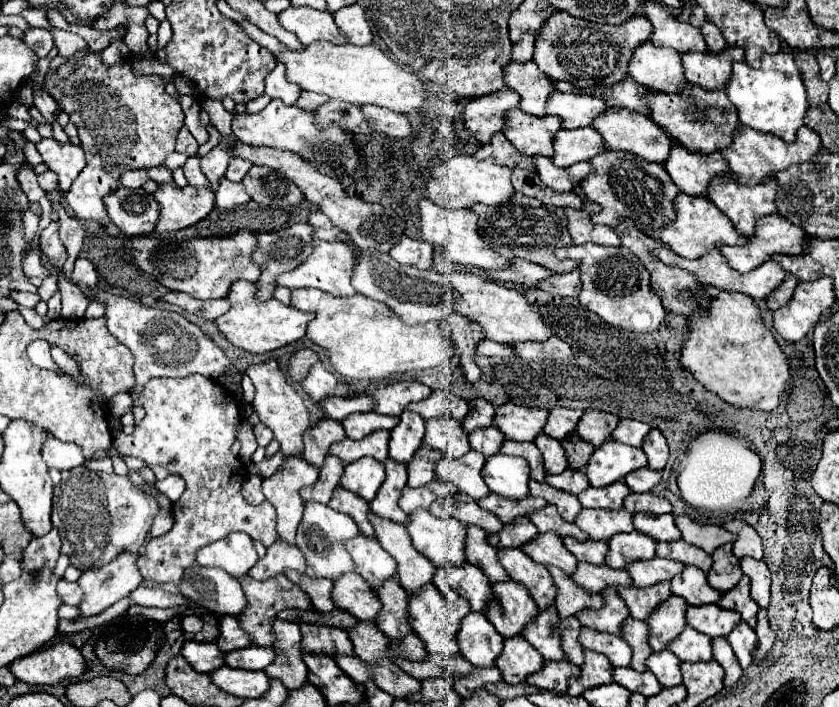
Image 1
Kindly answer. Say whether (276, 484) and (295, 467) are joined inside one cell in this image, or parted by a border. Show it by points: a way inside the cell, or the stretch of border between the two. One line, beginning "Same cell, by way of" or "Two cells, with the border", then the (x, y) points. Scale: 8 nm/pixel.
Same cell, by way of (292, 483)

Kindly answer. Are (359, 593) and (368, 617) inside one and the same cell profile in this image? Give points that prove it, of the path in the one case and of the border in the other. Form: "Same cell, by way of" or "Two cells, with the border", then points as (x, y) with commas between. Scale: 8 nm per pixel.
Same cell, by way of (360, 606)

